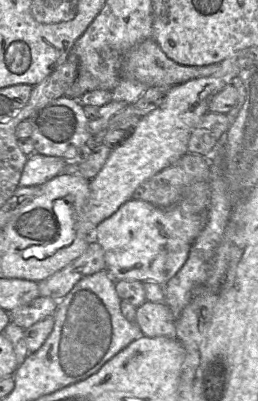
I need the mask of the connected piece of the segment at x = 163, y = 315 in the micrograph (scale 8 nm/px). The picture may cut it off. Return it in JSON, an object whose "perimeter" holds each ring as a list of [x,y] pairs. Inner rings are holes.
{"perimeter":[[[148,300],[136,309],[136,323],[145,337],[176,338],[176,317],[164,303]]]}

